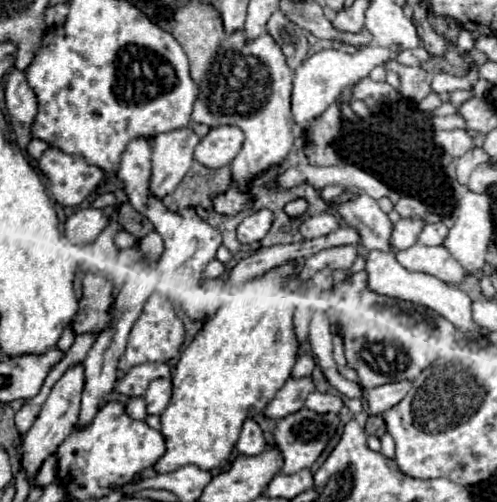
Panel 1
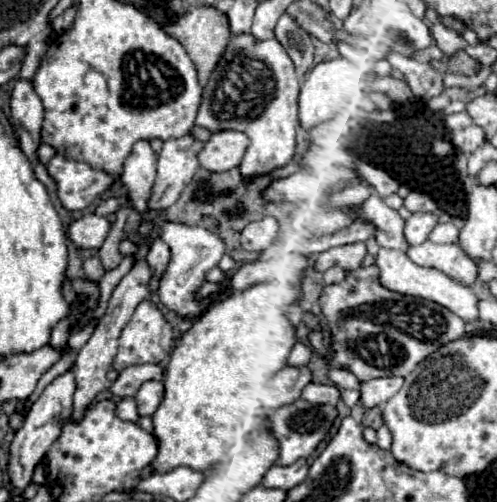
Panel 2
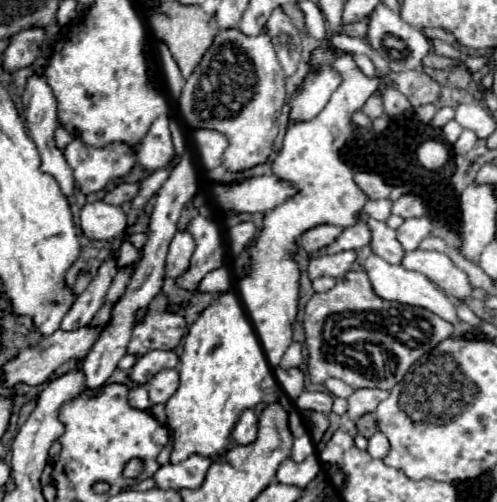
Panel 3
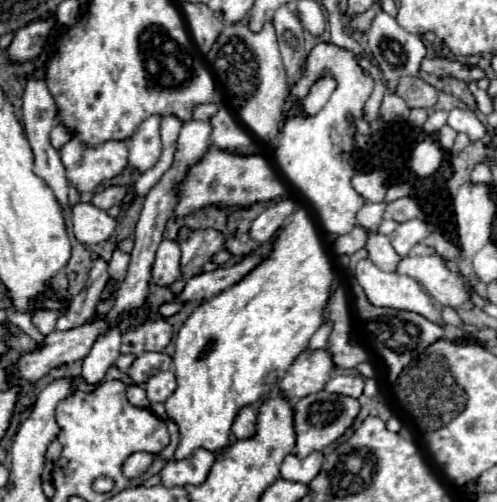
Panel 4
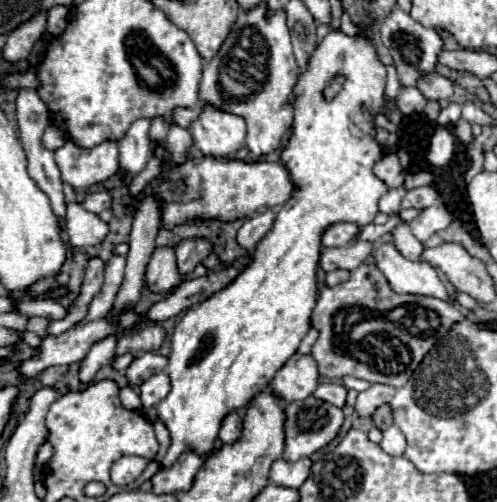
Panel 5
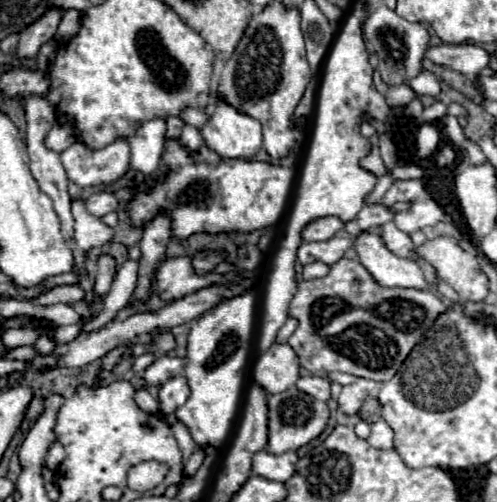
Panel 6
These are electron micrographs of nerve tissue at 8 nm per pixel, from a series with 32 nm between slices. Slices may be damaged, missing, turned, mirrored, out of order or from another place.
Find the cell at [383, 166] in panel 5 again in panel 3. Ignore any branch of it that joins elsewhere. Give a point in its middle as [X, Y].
[376, 189]

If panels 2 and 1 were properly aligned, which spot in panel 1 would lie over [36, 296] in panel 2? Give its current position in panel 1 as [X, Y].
[45, 293]

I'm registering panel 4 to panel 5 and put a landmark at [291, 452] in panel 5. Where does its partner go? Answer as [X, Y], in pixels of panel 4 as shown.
[304, 445]

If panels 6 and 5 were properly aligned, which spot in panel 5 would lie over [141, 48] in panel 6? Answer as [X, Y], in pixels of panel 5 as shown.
[128, 44]

